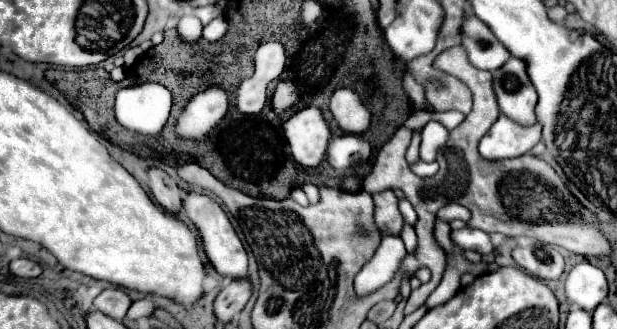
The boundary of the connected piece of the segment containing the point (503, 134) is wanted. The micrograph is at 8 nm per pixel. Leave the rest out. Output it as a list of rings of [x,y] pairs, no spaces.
[[[499,116],[497,122],[489,128],[489,132],[479,142],[479,152],[489,160],[517,158],[527,154],[541,140],[539,122],[531,128],[523,128],[521,124],[511,122],[507,116]]]

